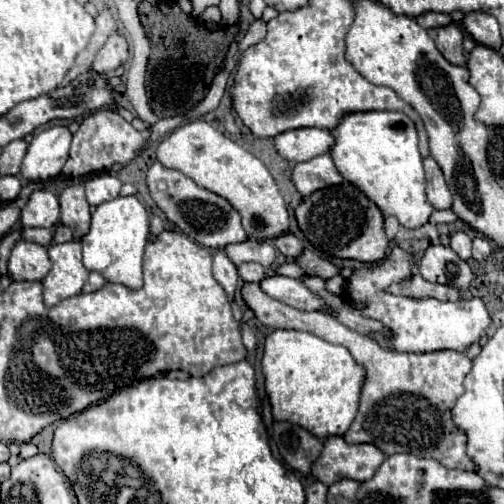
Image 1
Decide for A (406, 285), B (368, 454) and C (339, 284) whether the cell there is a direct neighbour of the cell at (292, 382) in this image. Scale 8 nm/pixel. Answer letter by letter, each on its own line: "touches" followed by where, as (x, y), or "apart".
A: apart
B: touches (333, 435)
C: apart

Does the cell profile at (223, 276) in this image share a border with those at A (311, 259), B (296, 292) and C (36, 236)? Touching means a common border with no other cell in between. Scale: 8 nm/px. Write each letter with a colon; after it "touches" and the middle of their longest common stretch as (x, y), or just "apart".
A: apart
B: apart
C: apart

